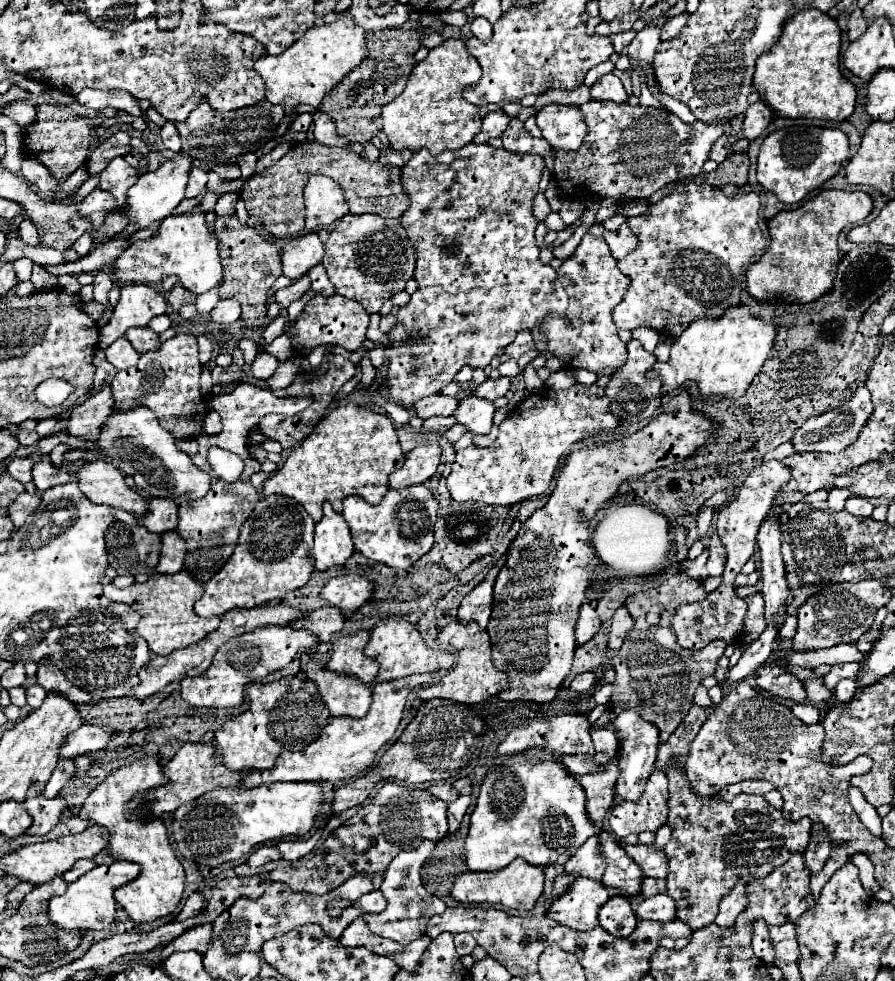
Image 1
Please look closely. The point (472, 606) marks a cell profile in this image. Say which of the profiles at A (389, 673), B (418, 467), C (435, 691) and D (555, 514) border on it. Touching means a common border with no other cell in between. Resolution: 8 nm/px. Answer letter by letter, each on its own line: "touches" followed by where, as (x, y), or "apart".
A: apart
B: apart
C: touches (471, 622)
D: touches (492, 591)

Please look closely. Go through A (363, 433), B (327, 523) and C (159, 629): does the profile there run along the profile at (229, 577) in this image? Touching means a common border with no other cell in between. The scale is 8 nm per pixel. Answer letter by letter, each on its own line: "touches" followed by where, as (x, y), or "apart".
A: touches (292, 500)
B: touches (311, 548)
C: touches (199, 600)

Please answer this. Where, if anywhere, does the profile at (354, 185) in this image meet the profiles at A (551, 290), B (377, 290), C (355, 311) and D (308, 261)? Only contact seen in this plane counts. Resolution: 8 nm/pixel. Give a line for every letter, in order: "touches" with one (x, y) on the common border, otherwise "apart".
A: touches (406, 193)
B: touches (374, 213)
C: apart
D: touches (294, 236)

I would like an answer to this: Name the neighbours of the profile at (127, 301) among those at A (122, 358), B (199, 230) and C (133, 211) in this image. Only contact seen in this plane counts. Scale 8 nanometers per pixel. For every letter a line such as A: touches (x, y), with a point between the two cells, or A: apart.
A: touches (114, 341)
B: touches (128, 283)
C: apart

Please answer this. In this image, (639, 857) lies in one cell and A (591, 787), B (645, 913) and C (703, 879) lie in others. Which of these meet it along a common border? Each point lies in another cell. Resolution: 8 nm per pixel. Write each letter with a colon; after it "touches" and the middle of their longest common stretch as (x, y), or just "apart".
A: apart
B: apart
C: touches (667, 862)

